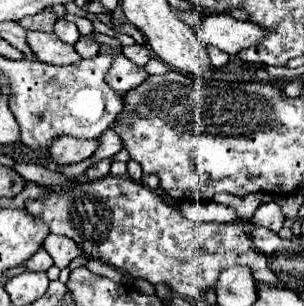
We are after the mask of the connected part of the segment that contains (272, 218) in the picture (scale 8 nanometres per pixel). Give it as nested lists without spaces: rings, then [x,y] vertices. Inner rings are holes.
[[[269,202],[269,204],[263,204],[263,206],[257,208],[251,222],[257,224],[257,226],[265,226],[265,228],[269,228],[273,232],[279,232],[283,228],[283,224],[285,224],[285,216],[283,216],[281,208],[275,202]]]

